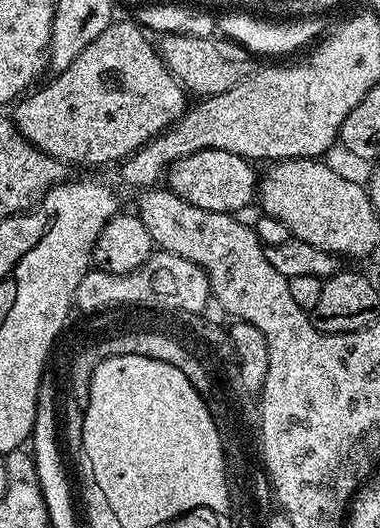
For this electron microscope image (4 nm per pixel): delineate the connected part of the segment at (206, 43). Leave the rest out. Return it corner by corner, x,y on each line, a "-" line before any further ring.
165,34
158,39
157,49
163,55
163,63
170,68
171,75
191,96
212,98
215,94
233,88
257,69
256,59
238,43
216,40
214,37
194,38
191,35

